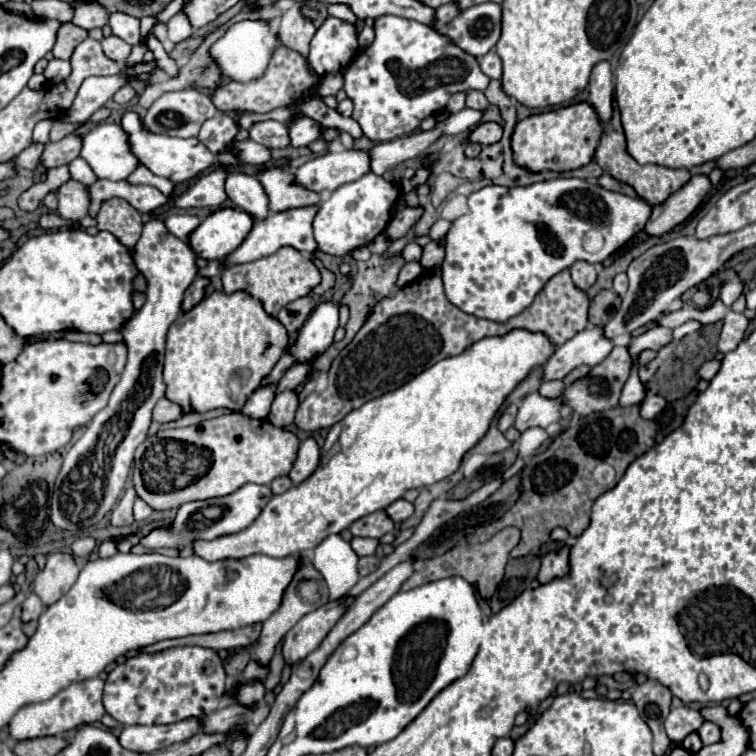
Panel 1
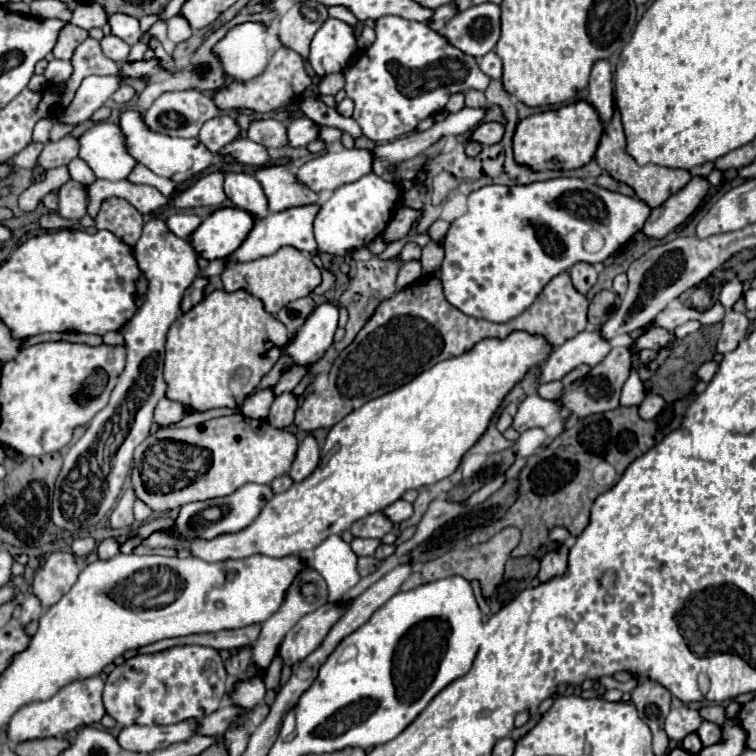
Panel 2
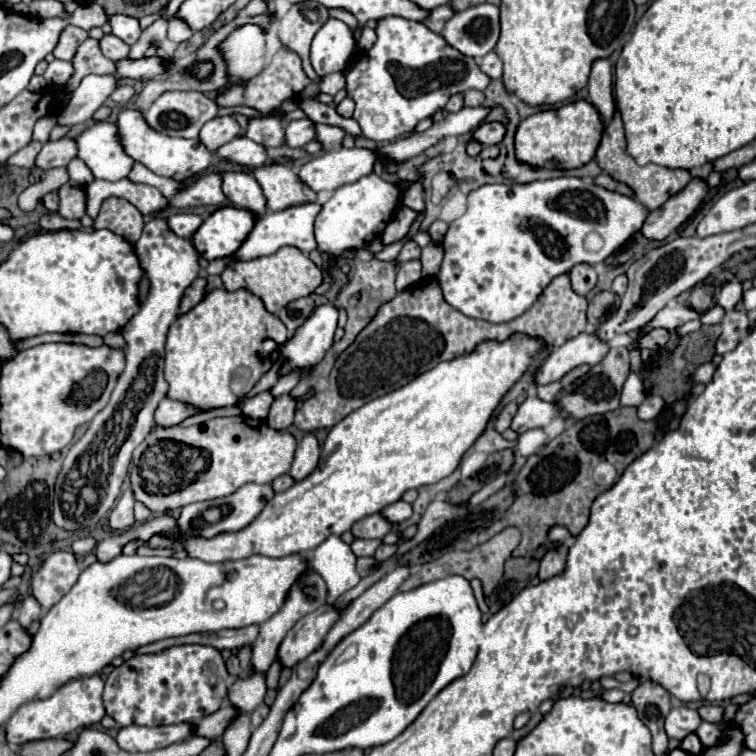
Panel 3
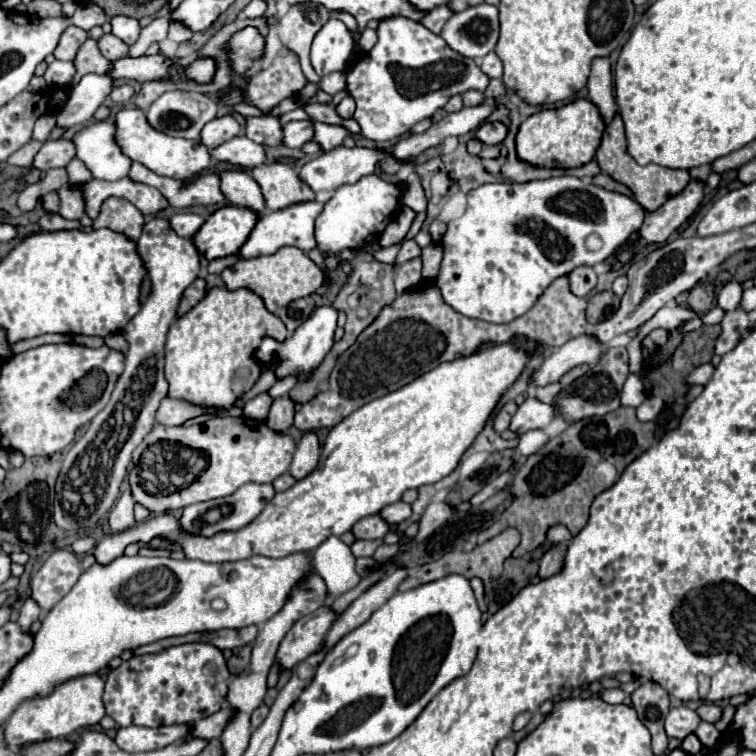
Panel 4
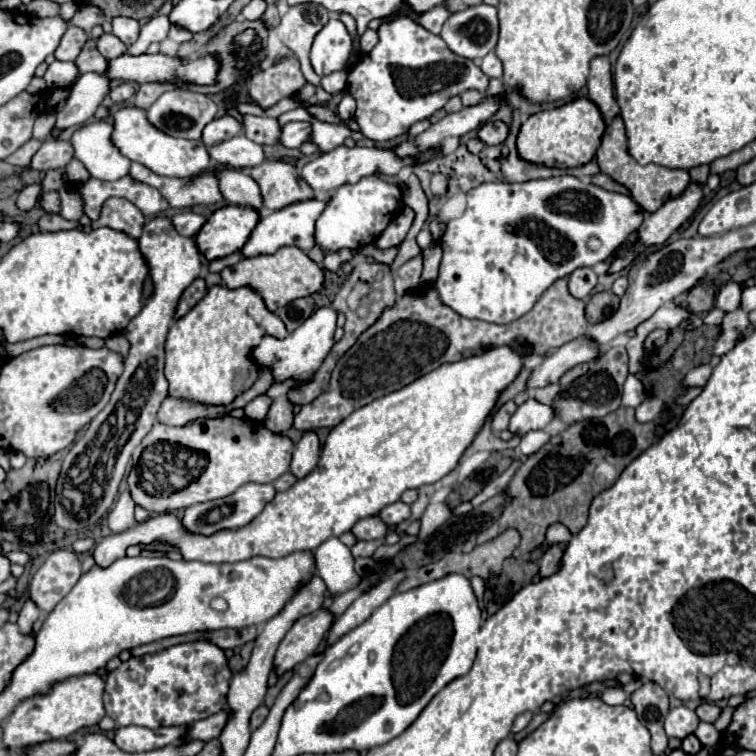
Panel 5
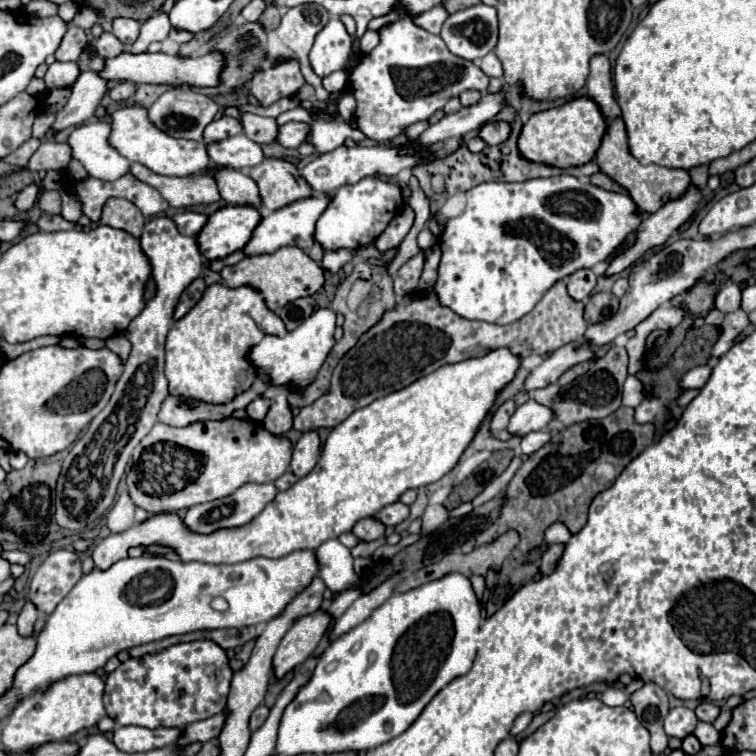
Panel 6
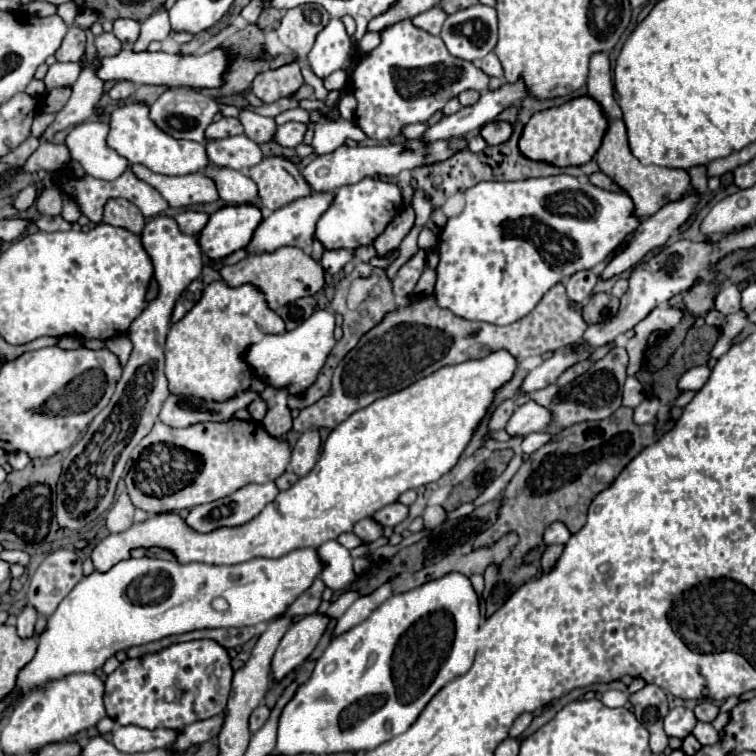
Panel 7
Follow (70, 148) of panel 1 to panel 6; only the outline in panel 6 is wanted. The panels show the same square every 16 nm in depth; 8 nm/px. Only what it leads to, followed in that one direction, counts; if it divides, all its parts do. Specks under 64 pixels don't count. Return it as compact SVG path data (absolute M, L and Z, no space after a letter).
M44 140L40 144L40 148L28 160L24 170L30 170L30 172L38 172L38 170L64 170L70 160L72 160L72 156L68 152L68 144L66 142L56 144L56 142Z

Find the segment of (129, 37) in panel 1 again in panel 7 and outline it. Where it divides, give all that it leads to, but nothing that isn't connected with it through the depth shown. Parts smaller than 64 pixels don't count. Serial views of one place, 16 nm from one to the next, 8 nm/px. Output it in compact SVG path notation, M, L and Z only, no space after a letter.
M118 18L118 20L114 20L114 36L124 46L132 46L138 40L138 36L140 36L140 24L136 20Z

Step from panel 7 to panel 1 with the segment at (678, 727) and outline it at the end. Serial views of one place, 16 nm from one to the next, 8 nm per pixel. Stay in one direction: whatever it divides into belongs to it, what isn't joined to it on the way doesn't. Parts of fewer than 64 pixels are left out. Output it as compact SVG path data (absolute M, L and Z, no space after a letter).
M672 708L668 718L666 718L666 734L674 742L682 742L690 732L696 732L704 718L700 716L698 710L692 708Z

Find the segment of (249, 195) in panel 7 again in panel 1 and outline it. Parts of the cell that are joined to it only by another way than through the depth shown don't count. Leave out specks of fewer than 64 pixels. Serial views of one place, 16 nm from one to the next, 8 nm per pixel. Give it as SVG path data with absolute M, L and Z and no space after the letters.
M230 172L226 176L226 194L240 210L248 212L256 220L268 216L268 196L254 176L244 172Z

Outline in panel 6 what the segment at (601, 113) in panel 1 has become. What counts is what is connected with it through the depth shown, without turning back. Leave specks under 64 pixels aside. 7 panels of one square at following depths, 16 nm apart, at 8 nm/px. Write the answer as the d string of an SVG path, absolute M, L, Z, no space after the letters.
M606 54L592 56L589 64L589 74L586 82L590 96L594 102L598 102L604 118L608 122L622 116L620 106L614 100L614 84L610 74L610 60Z

